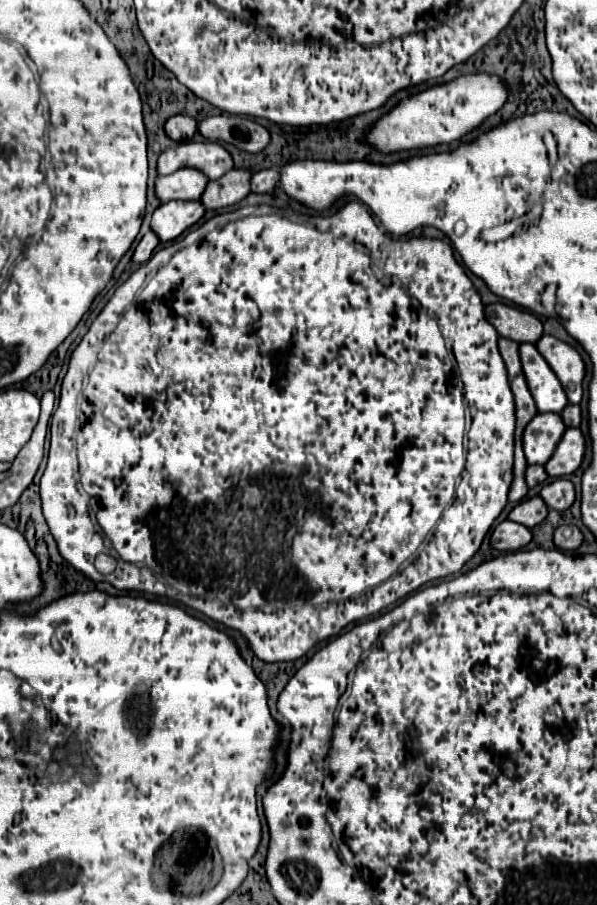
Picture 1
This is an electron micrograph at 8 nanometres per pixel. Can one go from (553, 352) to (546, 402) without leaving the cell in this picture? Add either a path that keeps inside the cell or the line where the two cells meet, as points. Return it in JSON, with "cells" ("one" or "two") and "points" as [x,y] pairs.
{"cells":"two","points":[[536,344],[539,353],[543,355],[545,361],[549,363],[551,369],[555,372],[555,375],[561,380],[570,404]]}

